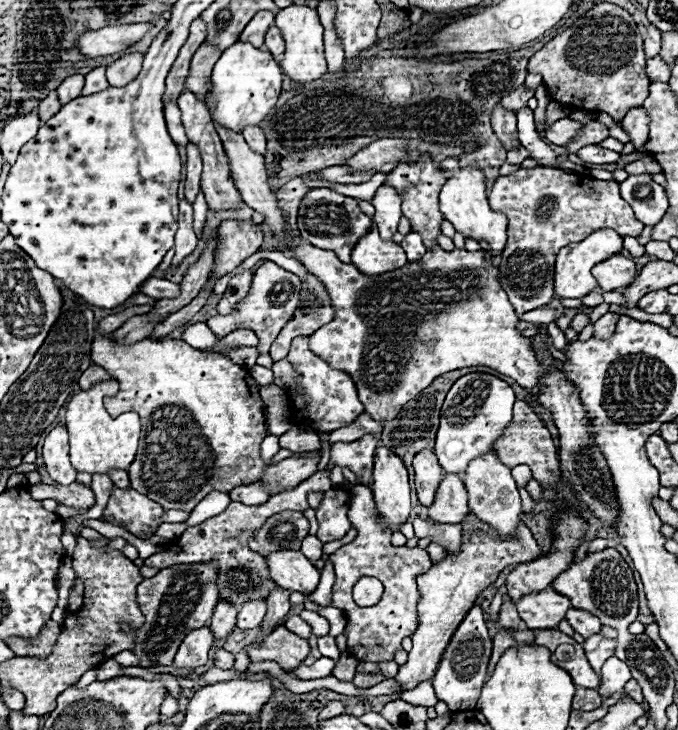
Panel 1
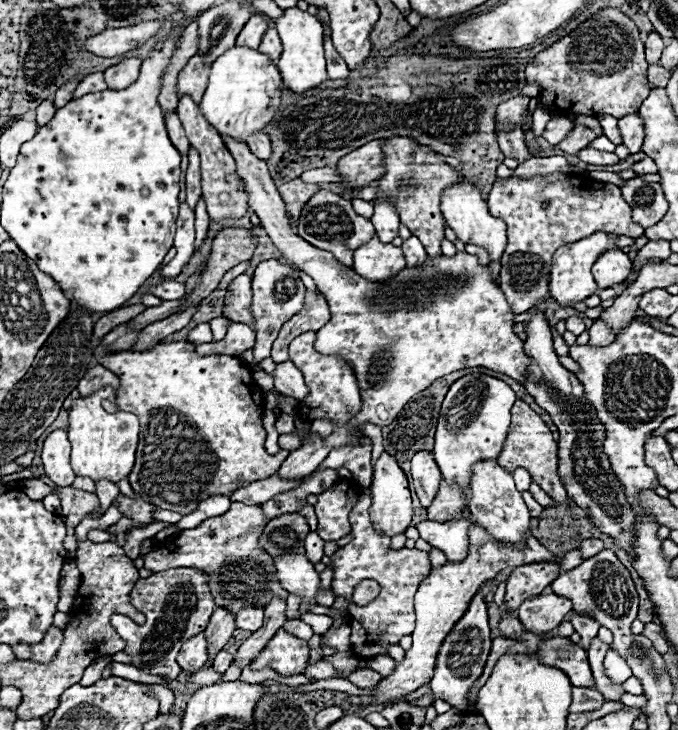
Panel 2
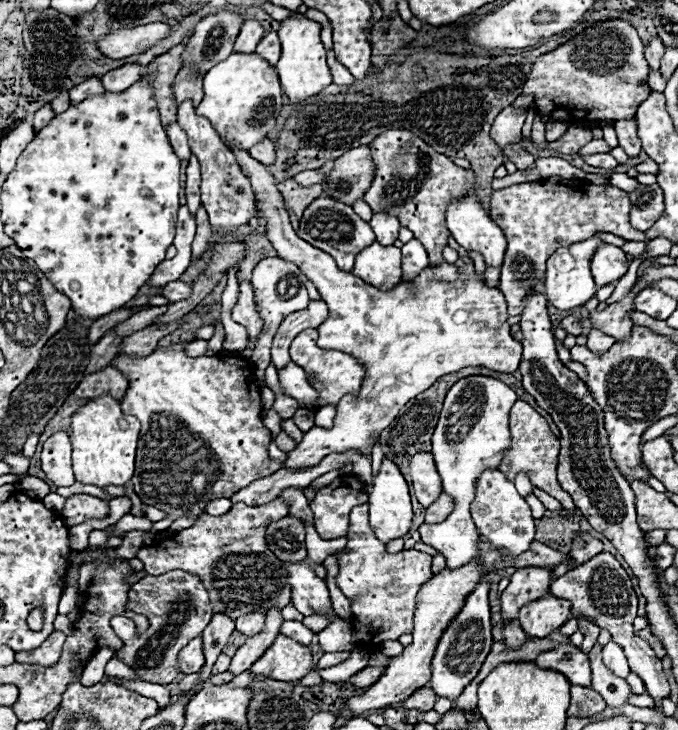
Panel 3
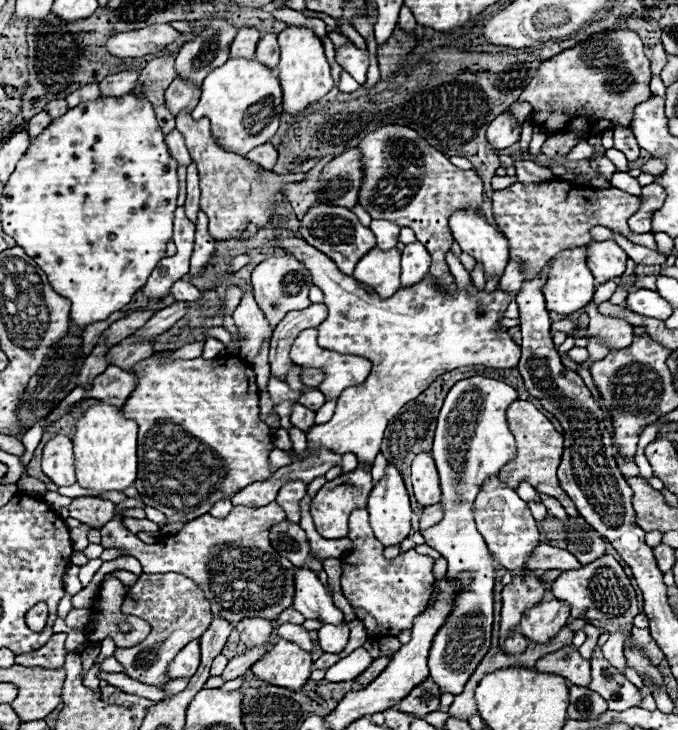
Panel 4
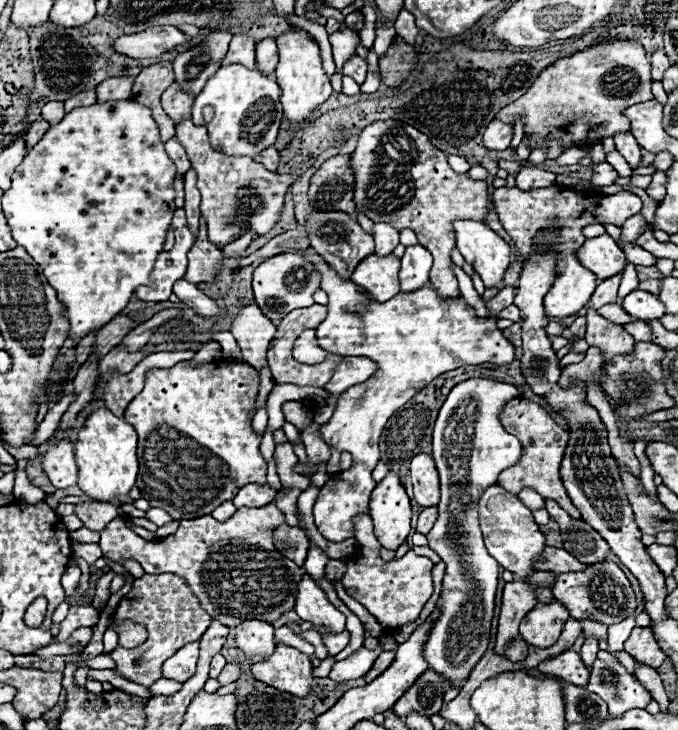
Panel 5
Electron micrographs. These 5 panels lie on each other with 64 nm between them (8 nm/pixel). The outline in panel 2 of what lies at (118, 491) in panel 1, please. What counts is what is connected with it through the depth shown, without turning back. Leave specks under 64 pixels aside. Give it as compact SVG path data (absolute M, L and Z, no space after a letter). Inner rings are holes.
M120 494L120 496L114 500L114 504L116 504L116 508L122 512L122 516L124 516L124 518L132 518L132 522L138 524L138 528L156 522L156 520L154 520L154 512L156 512L158 508L156 508L154 504L150 504L150 502L146 502L144 498L140 498L140 496L130 498L130 496Z

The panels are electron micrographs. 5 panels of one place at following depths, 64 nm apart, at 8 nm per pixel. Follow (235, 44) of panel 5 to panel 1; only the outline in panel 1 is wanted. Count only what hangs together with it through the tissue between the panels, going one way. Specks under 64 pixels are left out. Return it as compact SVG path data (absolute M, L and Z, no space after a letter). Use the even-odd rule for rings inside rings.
M260 10L244 28L244 32L240 34L242 42L252 42L254 46L262 46L264 44L264 36L268 32L268 28L274 24L274 14L270 10Z

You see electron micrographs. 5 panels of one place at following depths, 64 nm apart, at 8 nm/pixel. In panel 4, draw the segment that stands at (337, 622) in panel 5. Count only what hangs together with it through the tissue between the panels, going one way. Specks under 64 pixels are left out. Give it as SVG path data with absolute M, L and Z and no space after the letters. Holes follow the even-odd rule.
M294 568L294 610L298 610L304 618L322 620L326 624L342 624L342 612L332 604L332 596L326 586L318 580L318 576L310 568Z

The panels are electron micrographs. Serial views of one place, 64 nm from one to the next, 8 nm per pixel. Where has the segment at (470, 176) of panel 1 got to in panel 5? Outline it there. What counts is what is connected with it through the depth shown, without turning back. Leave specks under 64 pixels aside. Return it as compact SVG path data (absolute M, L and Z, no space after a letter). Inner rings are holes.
M454 220L456 246L480 274L484 284L500 286L510 264L510 246L488 224L474 220Z

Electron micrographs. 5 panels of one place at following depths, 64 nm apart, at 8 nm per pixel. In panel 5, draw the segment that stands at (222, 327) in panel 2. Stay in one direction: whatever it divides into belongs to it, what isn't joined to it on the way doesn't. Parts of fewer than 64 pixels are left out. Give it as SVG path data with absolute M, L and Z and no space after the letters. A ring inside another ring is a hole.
M206 342L202 344L202 348L196 352L196 356L190 360L190 362L210 362L214 360L218 353L221 351L220 344L218 342Z

